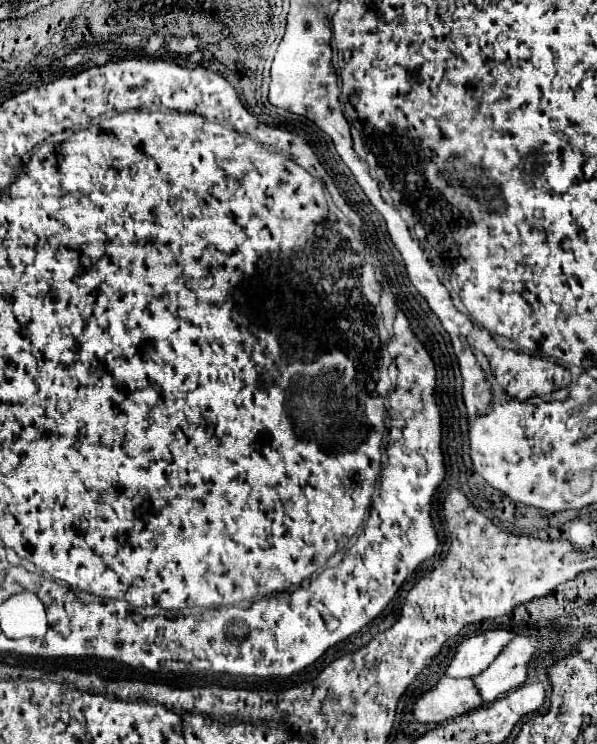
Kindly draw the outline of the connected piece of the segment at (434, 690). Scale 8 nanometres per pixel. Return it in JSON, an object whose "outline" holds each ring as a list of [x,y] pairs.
{"outline":[[[440,677],[440,681],[430,687],[412,707],[412,715],[420,723],[440,725],[446,719],[470,713],[482,705],[480,693],[470,679]]]}

